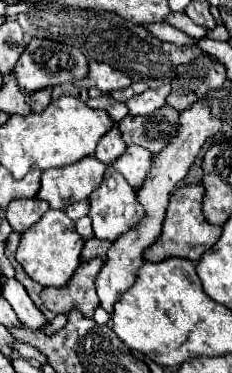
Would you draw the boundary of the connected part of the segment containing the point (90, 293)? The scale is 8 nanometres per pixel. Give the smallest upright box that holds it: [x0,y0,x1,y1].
[41,257,105,317]

